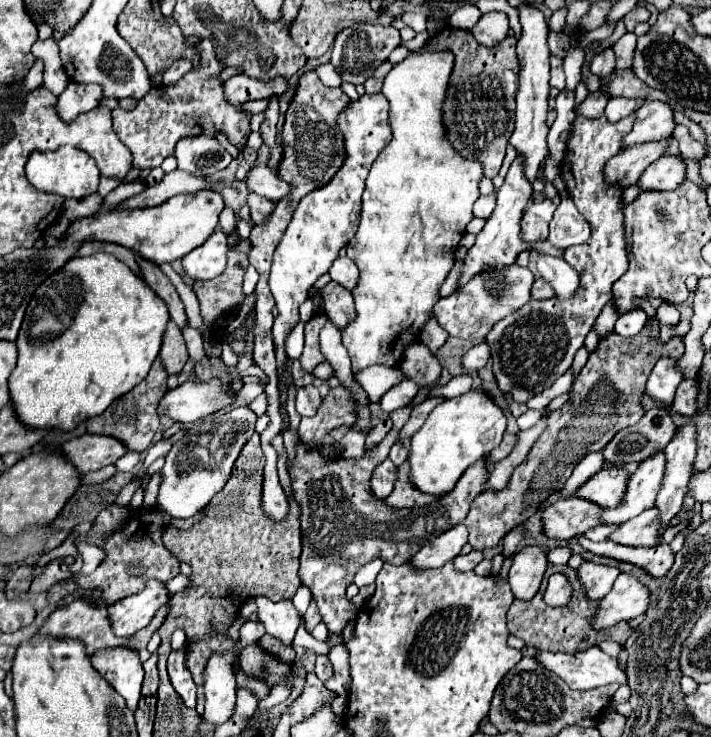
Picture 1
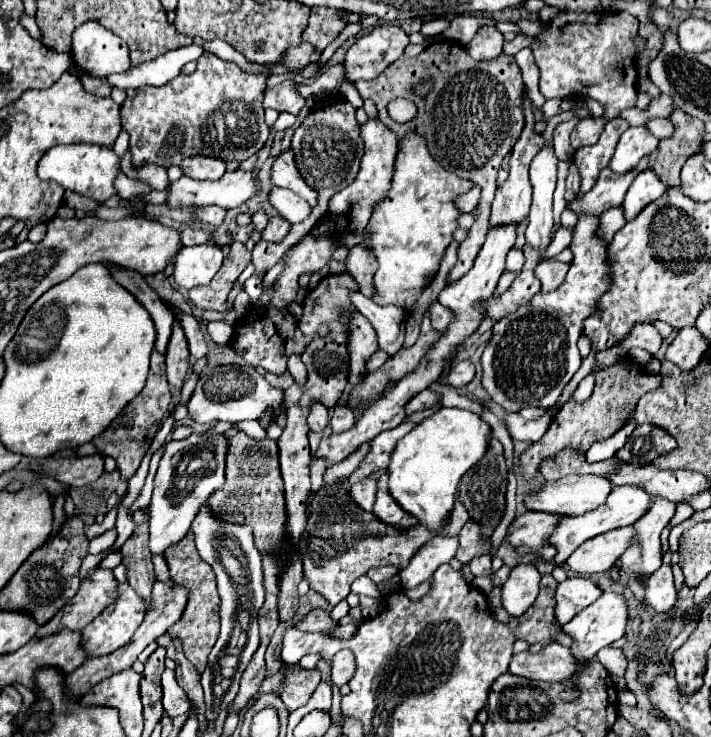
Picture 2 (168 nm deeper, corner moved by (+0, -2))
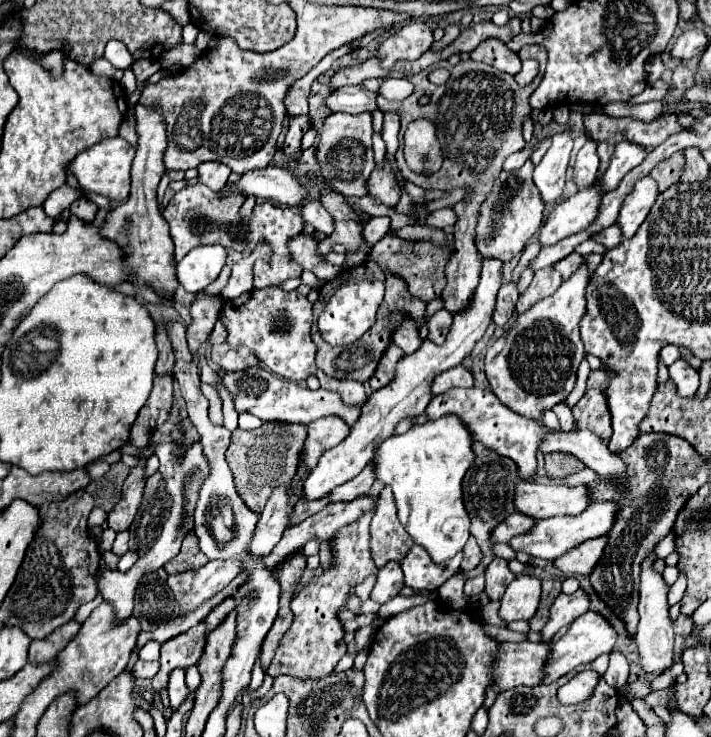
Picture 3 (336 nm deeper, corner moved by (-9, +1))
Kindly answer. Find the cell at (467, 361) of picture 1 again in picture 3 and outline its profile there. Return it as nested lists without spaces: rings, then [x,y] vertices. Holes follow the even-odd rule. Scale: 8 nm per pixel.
[[[455,366],[455,368],[439,374],[439,378],[435,378],[435,382],[431,382],[431,394],[439,396],[455,386],[457,388],[471,388],[473,386],[473,376],[463,366]]]

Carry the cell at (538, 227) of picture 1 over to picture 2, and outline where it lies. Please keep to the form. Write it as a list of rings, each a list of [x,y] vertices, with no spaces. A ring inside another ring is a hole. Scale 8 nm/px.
[[[512,249],[508,253],[508,261],[506,261],[506,271],[520,271],[524,267],[524,253],[522,249]]]

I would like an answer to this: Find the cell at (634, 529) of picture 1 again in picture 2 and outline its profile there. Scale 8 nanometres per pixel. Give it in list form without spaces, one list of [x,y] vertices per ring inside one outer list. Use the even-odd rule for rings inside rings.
[[[634,527],[602,533],[598,537],[592,537],[590,541],[582,543],[568,557],[566,563],[570,565],[572,571],[576,571],[580,575],[608,571],[622,557],[622,553],[626,553],[626,547],[630,547],[632,539],[634,539]]]

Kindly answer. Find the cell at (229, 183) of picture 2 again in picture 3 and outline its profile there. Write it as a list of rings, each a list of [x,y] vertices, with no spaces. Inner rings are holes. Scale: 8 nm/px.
[[[275,166],[247,172],[241,176],[239,182],[235,182],[231,186],[239,188],[247,196],[265,198],[265,200],[271,200],[271,202],[277,202],[277,204],[283,204],[289,208],[309,196],[307,186],[303,186],[287,170],[281,170]]]

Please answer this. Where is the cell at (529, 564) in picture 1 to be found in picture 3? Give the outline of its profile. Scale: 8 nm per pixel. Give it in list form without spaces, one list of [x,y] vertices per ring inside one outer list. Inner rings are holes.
[[[529,574],[517,576],[505,590],[499,608],[499,618],[505,620],[505,624],[513,620],[531,620],[539,606],[539,596],[541,596],[541,580]]]

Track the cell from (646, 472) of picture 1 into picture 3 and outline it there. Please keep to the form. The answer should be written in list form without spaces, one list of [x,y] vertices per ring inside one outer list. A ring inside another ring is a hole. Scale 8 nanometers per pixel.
[[[601,502],[601,504],[587,506],[587,510],[583,510],[583,514],[577,514],[577,516],[559,516],[559,518],[537,520],[537,524],[529,532],[511,538],[509,546],[515,552],[525,552],[529,556],[543,558],[543,560],[555,560],[561,554],[565,554],[567,550],[583,544],[585,540],[605,536],[615,522],[615,514],[617,514],[617,506],[613,502]]]

